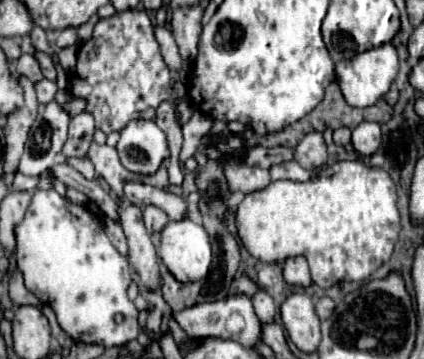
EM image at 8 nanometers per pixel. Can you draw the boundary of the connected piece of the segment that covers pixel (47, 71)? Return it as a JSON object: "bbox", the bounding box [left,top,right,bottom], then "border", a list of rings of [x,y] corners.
{"bbox":[33,52,55,80],"border":[[[35,52],[33,56],[35,56],[35,60],[39,62],[43,76],[45,76],[47,80],[55,80],[55,66],[53,66],[51,56],[49,56],[49,54],[45,54],[45,52]]]}

